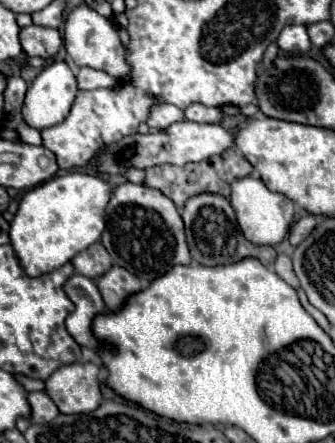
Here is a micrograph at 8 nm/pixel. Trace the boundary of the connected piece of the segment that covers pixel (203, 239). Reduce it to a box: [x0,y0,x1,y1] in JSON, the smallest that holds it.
[181,194,277,268]

